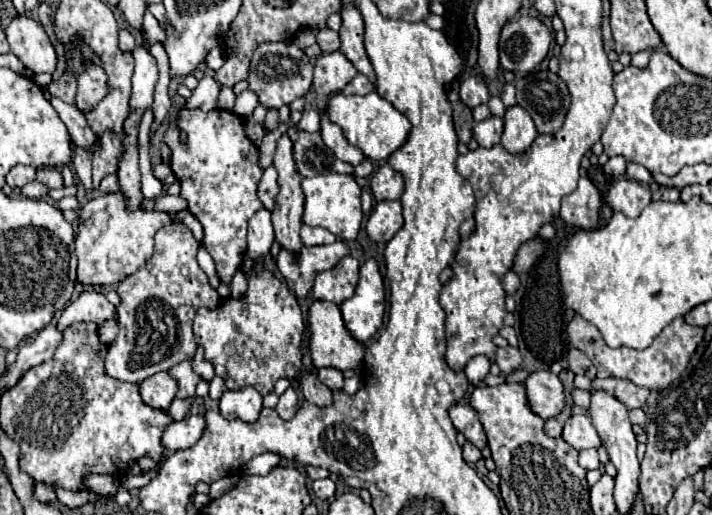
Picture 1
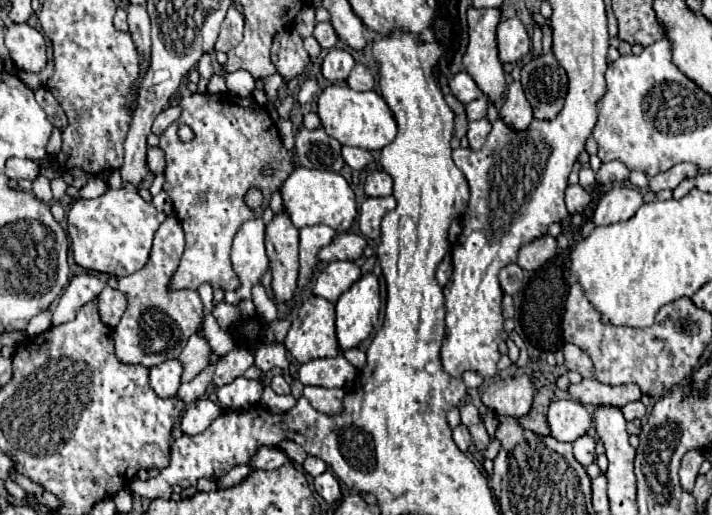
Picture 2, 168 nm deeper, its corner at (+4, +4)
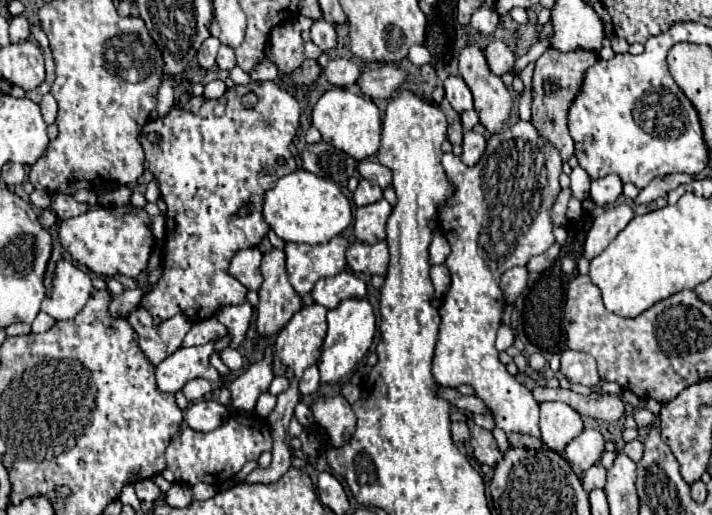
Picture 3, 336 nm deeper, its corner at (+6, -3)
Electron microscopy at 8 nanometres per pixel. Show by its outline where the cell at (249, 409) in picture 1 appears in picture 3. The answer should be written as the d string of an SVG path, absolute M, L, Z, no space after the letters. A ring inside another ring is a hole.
M268 352L262 362L252 364L246 372L242 372L240 376L236 376L230 382L228 388L232 392L232 398L230 398L232 410L252 412L254 406L256 406L258 396L268 390L272 380L274 380L274 374L272 374L272 354Z

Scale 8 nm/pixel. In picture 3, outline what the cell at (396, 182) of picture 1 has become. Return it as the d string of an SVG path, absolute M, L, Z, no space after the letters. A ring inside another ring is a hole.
M360 180L358 188L354 190L354 202L356 202L356 206L374 204L374 202L378 202L378 200L384 198L382 194L384 194L384 190L378 184L374 184L370 180Z

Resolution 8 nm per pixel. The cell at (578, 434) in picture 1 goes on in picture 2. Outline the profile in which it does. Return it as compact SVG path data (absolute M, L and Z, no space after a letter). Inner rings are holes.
M552 399L552 405L548 407L546 421L550 427L550 435L558 441L574 443L578 437L586 435L590 429L590 413L586 407L572 399Z

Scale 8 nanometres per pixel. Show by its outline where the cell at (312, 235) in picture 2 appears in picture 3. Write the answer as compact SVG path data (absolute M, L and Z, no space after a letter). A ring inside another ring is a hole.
M336 236L330 242L316 244L316 246L288 242L284 246L286 270L296 294L304 298L306 294L310 294L316 280L334 276L334 272L344 270L346 248L348 242L342 236Z

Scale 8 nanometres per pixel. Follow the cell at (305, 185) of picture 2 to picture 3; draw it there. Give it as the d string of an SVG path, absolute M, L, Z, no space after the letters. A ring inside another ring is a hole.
M296 170L288 176L282 176L276 186L266 192L264 218L276 236L284 242L324 244L350 226L352 206L336 182L318 178L306 170Z

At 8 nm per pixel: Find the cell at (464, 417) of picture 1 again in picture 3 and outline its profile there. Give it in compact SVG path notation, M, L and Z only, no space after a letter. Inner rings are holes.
M470 418L468 420L468 426L470 426L471 439L470 443L473 448L473 457L482 464L488 464L488 466L496 466L496 462L500 460L500 450L496 446L496 440L492 436L490 430L482 430L480 426L474 424L474 420Z

